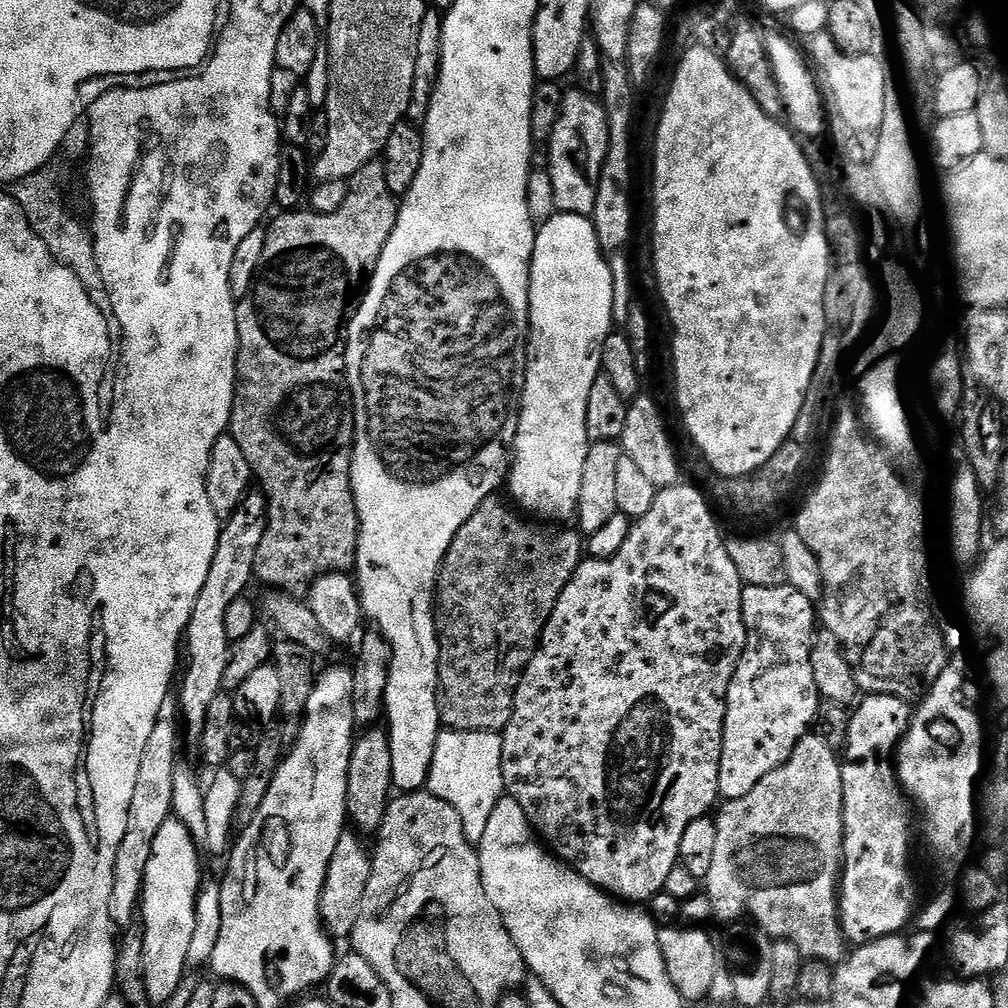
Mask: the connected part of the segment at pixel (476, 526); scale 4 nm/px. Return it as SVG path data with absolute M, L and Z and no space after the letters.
M489 498L470 514L470 518L454 534L454 542L450 542L450 550L446 550L444 561L440 564L440 573L436 578L436 634L440 638L440 661L438 661L439 685L436 689L436 701L440 711L440 723L445 729L454 732L498 732L503 733L504 727L512 717L512 707L516 697L516 687L520 684L520 677L523 676L525 668L531 662L532 656L536 653L540 643L540 636L544 633L544 627L548 625L550 614L570 578L575 574L576 568L582 559L582 536L579 531L564 528L561 532L555 532L555 527L540 526L535 528L527 524L523 515L517 514L511 507L499 504L496 498Z

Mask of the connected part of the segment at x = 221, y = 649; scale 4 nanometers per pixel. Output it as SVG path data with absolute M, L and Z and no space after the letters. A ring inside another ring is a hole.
M254 490L251 491L244 500L239 504L239 506L232 512L232 515L227 517L227 520L223 523L220 529L220 537L218 538L218 546L214 550L214 562L210 562L210 574L206 574L206 583L202 585L202 591L198 593L198 598L194 602L194 610L190 614L190 622L188 623L188 629L184 631L184 638L182 641L183 647L186 649L186 654L188 650L188 669L184 672L184 681L179 681L178 692L180 688L180 708L178 704L178 712L184 715L184 732L186 735L192 739L192 742L199 741L200 735L203 732L203 726L206 725L206 714L210 707L210 702L222 692L222 674L226 674L226 662L228 661L228 649L230 647L230 641L228 635L226 634L226 610L230 606L230 602L234 602L234 598L245 595L249 590L248 583L253 583L254 573L256 571L256 551L258 546L262 542L262 534L264 533L265 526L267 524L267 504L263 493Z

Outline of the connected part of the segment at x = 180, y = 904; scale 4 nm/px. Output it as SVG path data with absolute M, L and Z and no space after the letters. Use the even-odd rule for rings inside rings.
M175 818L162 822L162 830L158 830L158 834L150 846L150 862L146 862L144 890L139 907L144 928L145 994L149 1005L163 1006L166 1002L170 1002L170 997L174 994L174 990L178 990L188 968L190 938L194 935L196 925L196 895L202 879L200 852L196 848L199 848L197 841L193 840L184 823Z

